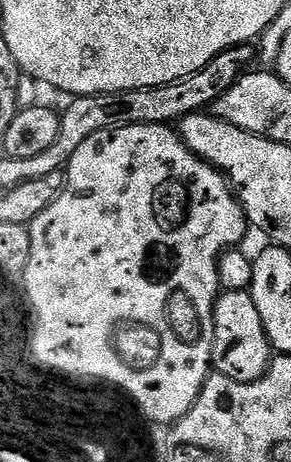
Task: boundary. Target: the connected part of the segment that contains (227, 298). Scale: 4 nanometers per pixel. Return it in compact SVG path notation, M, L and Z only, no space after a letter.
M222 291L213 306L213 320L213 371L240 383L254 383L255 380L262 379L275 358L275 352L269 343L267 329L263 329L259 309L255 309L252 294L249 291Z

